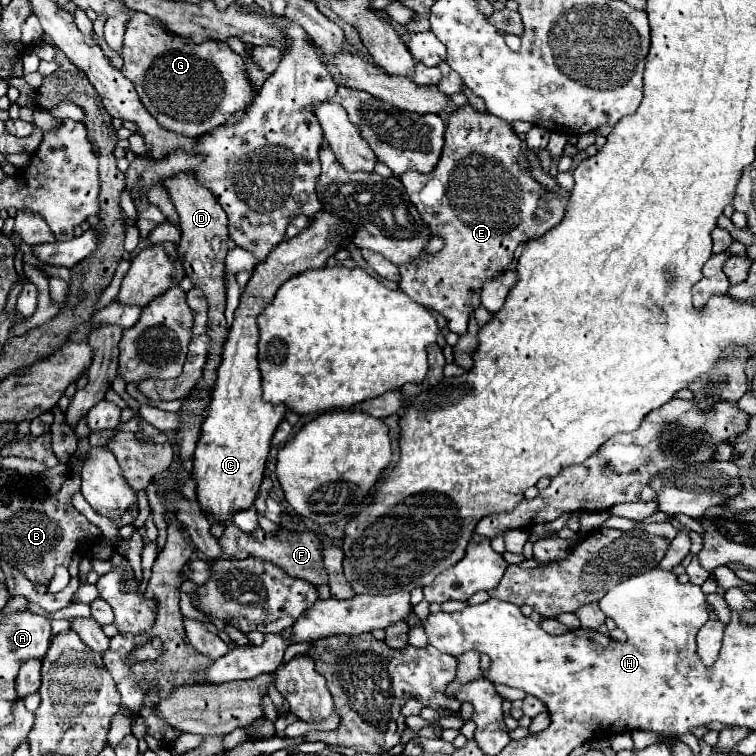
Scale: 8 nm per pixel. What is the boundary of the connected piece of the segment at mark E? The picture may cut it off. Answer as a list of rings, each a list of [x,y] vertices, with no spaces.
[[[472,105],[460,107],[450,115],[444,137],[446,147],[442,151],[438,167],[428,175],[408,171],[400,177],[400,181],[410,201],[428,223],[432,235],[444,237],[446,245],[436,255],[428,255],[408,267],[400,267],[400,289],[420,305],[446,317],[450,331],[464,335],[472,311],[480,305],[482,285],[506,273],[520,243],[526,243],[532,237],[542,237],[562,221],[568,193],[550,193],[534,181],[528,171],[528,161],[520,149],[520,139],[512,131],[512,125],[490,113],[480,113]]]

